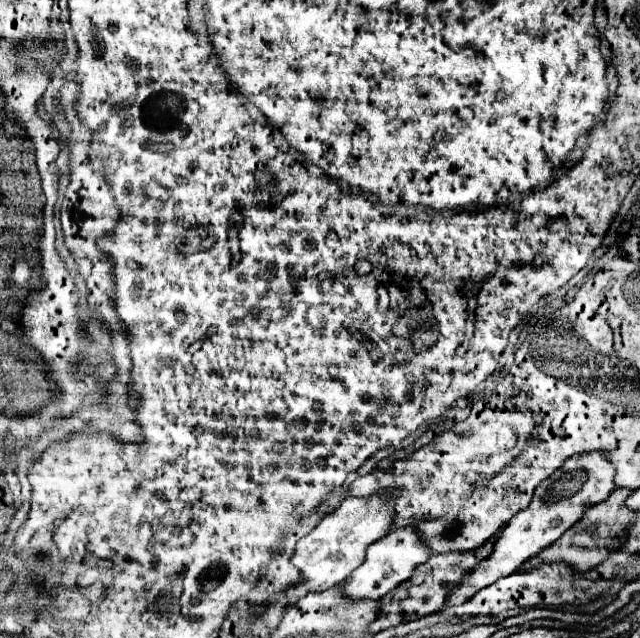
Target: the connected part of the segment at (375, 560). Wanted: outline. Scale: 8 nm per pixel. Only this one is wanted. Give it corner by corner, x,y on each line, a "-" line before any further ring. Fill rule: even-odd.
413,525
399,527
393,533
389,533
389,537
379,539
377,543
369,545
363,565
357,567
357,571
353,571
353,575
349,575
349,579
343,585
343,591
351,599
379,599
379,597
387,595
389,591
393,591
397,585
401,585
405,579
409,579
413,575
413,571
431,557
431,553
433,551
431,551
429,543
419,535
417,527
413,527

